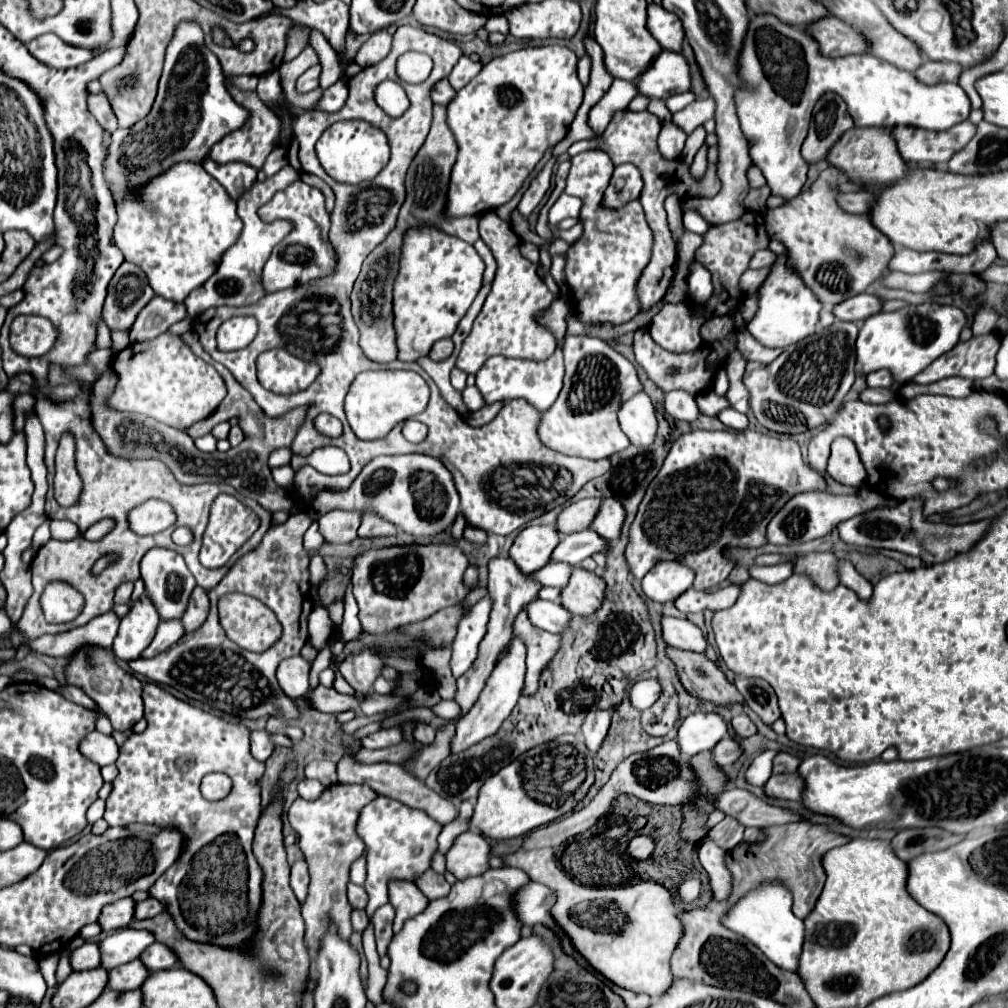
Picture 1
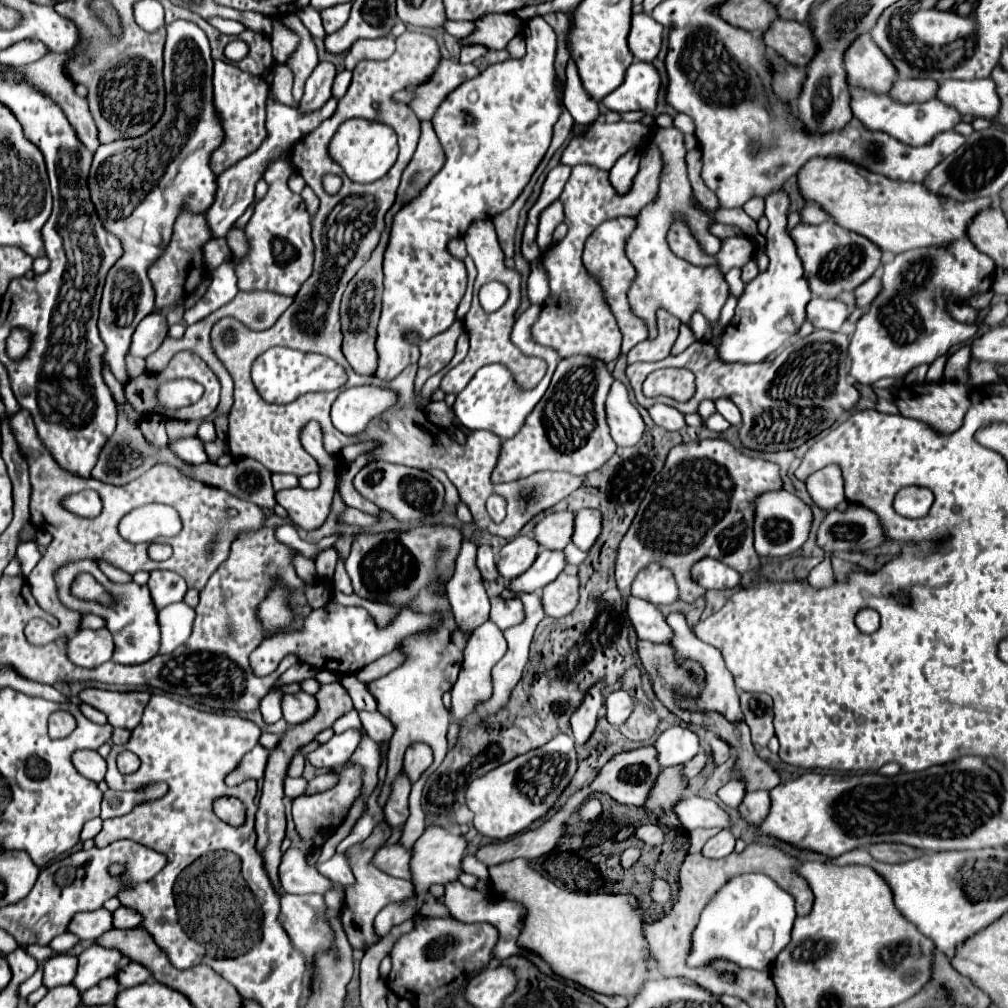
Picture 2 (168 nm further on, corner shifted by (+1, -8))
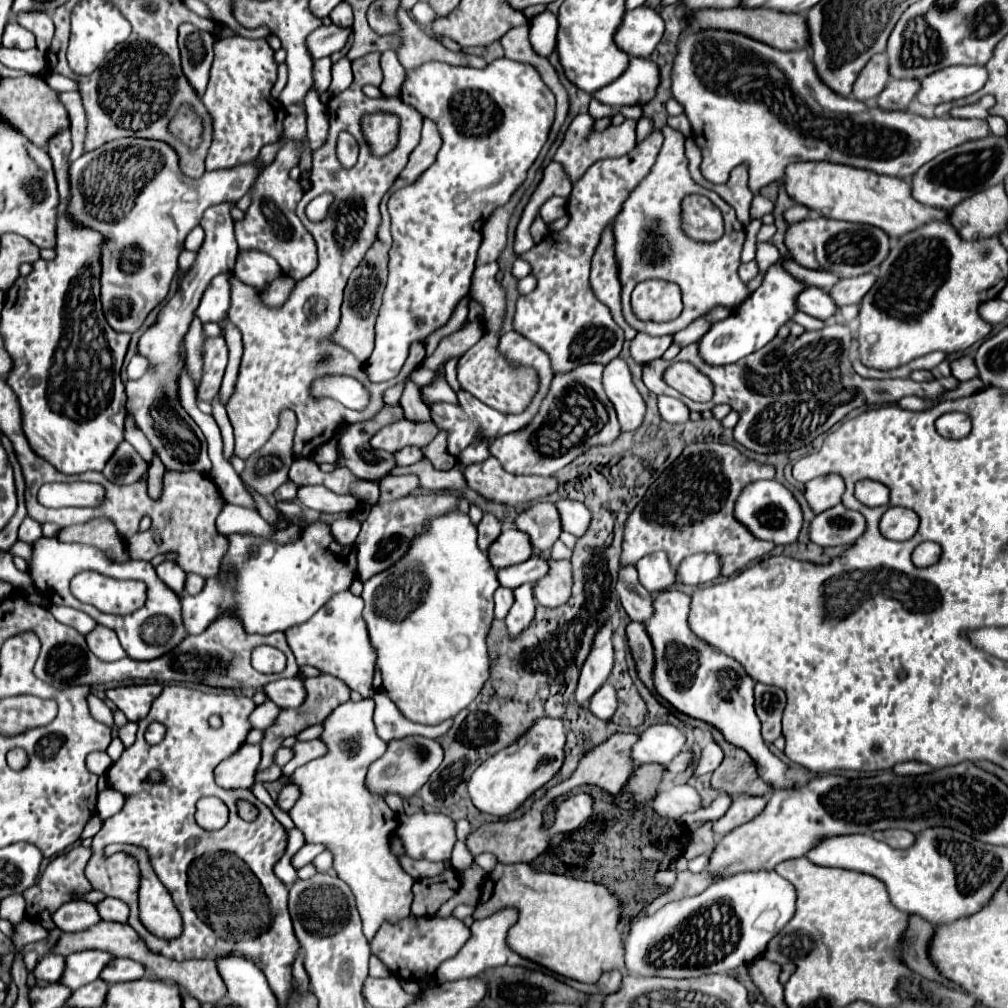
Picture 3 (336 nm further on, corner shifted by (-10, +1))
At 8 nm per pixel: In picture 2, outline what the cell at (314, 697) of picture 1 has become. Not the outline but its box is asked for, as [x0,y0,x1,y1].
[283,691,315,727]

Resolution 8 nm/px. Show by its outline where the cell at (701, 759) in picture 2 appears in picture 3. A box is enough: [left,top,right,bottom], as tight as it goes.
[666,750,692,774]

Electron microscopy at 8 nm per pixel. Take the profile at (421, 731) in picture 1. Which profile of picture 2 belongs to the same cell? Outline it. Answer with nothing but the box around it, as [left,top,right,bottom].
[403,743,433,781]

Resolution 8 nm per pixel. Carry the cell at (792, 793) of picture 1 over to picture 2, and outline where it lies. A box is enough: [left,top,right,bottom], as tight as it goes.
[739,791,771,823]

